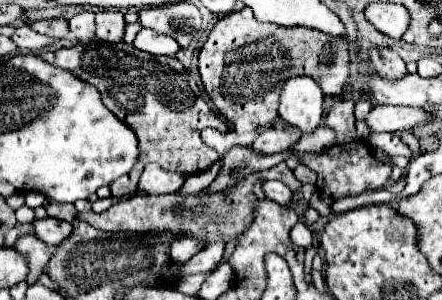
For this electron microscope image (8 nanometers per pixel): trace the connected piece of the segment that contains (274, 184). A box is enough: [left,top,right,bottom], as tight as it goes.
[262,180,292,204]

